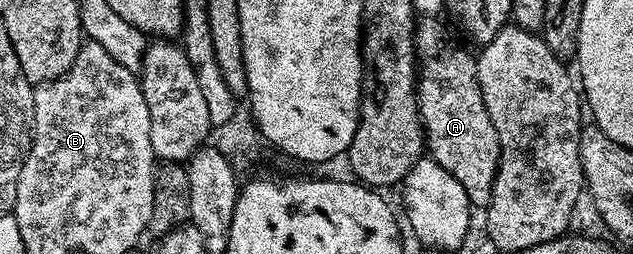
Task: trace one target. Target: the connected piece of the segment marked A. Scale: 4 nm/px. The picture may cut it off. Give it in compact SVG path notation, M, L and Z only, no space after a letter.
M437 17L418 18L413 33L413 44L417 46L417 108L421 114L421 123L425 127L425 146L435 162L443 165L443 169L447 169L447 173L451 173L451 177L455 177L455 181L463 185L470 204L474 208L484 209L491 201L491 189L501 156L499 133L495 133L495 125L491 125L491 117L487 113L487 105L479 89L474 52L460 47L449 36L448 29L441 21Z

